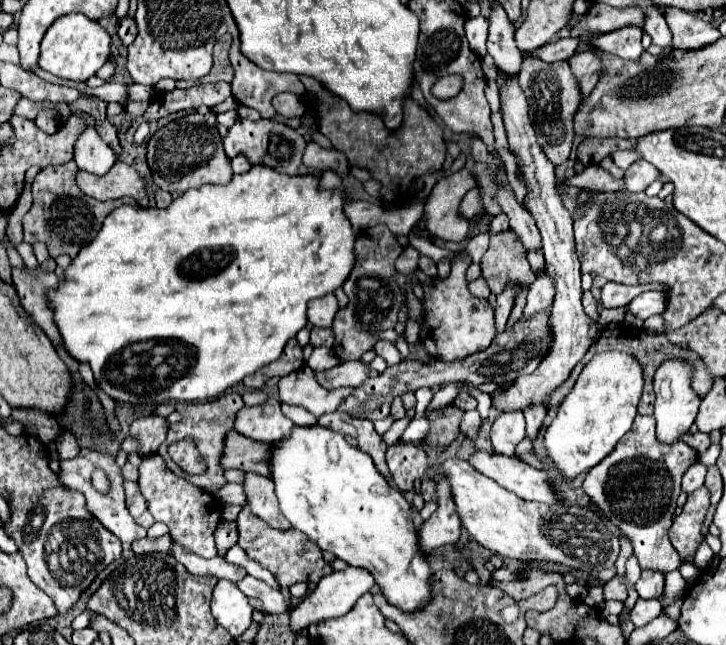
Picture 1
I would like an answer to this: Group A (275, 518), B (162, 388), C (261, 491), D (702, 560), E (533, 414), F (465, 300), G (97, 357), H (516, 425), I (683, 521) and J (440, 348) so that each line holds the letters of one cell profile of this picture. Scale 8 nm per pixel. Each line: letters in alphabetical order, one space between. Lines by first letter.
A C
B G
D
E
F J
H
I

